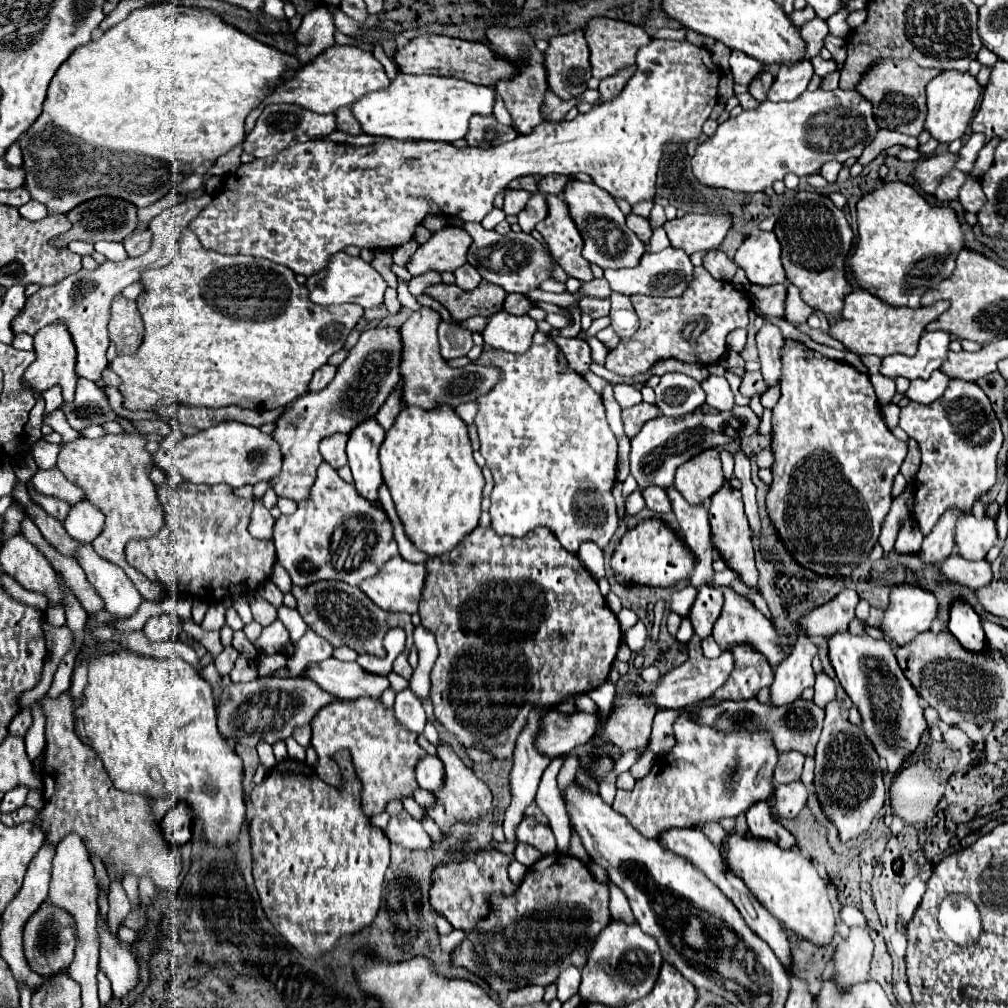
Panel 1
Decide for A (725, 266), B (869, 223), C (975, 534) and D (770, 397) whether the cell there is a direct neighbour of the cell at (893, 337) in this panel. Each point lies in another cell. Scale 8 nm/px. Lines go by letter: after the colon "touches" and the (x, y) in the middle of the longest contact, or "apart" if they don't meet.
A: apart
B: touches (886, 301)
C: apart
D: apart

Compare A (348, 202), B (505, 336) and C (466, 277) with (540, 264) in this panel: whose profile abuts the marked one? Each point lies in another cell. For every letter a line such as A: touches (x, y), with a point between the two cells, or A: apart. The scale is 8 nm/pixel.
A: touches (473, 221)
B: apart
C: touches (475, 269)

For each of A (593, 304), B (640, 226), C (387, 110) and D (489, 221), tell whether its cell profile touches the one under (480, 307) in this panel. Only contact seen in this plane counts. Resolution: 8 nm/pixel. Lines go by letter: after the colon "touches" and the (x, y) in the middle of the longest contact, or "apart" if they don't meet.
A: apart
B: apart
C: apart
D: apart

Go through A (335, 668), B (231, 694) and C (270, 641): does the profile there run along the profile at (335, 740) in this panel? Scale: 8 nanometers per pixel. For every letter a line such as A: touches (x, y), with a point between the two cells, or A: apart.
A: touches (360, 697)
B: touches (321, 709)
C: apart

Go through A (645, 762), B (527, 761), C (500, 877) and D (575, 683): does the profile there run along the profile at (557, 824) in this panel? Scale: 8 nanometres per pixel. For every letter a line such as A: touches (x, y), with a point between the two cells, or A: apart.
A: apart
B: touches (540, 779)
C: apart
D: apart

